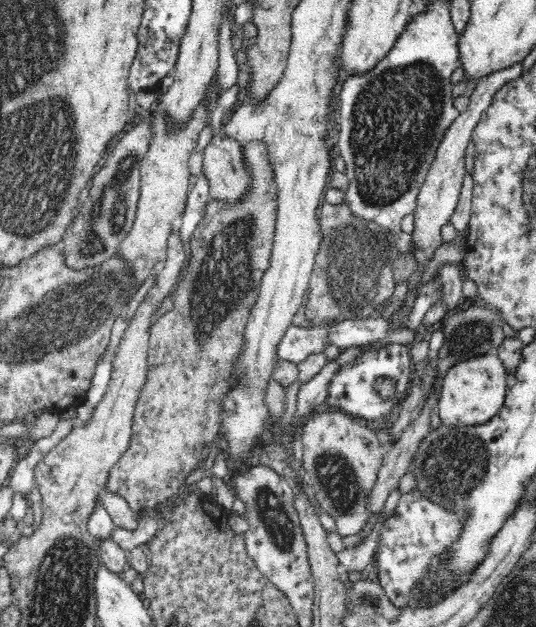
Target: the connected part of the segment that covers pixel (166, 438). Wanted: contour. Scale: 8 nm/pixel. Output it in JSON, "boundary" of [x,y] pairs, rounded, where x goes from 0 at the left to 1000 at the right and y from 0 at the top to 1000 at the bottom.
{"boundary":[[[478,222],[459,225],[450,233],[451,262],[459,271],[461,303],[435,316],[435,319],[418,319],[418,316],[401,316],[399,313],[386,313],[379,329],[371,332],[371,351],[364,357],[362,373],[356,376],[353,389],[353,405],[347,411],[347,421],[341,431],[334,434],[334,443],[326,447],[323,459],[315,463],[315,477],[319,477],[319,491],[300,501],[293,509],[285,509],[278,517],[278,539],[274,539],[274,593],[267,614],[256,619],[256,632],[252,635],[252,646],[248,663],[244,667],[244,692],[241,708],[233,715],[233,721],[215,734],[215,740],[203,746],[200,753],[200,766],[192,772],[194,785],[203,788],[211,786],[222,789],[237,799],[237,805],[244,809],[250,818],[263,821],[274,817],[285,817],[287,809],[300,801],[313,796],[325,796],[332,783],[332,777],[341,770],[343,764],[360,753],[360,743],[375,734],[379,724],[379,713],[382,708],[392,708],[401,700],[401,692],[409,686],[409,662],[405,662],[405,638],[416,625],[418,608],[425,600],[427,581],[438,571],[438,561],[446,558],[450,539],[453,539],[453,526],[461,514],[461,504],[468,494],[468,488],[479,478],[481,463],[487,453],[489,440],[502,424],[504,402],[507,396],[507,384],[511,380],[511,351],[515,335],[519,330],[519,297],[513,290],[513,274],[506,263],[504,249],[500,244],[500,233],[494,222]]]}

